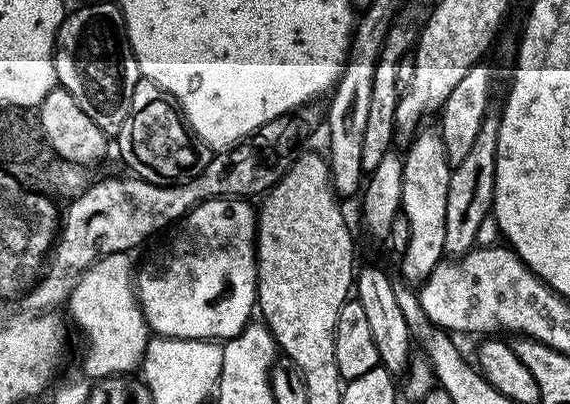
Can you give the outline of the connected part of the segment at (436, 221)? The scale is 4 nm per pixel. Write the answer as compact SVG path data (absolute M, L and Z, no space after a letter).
M419 128L414 140L404 153L404 195L401 213L408 215L408 227L412 227L412 239L408 239L408 251L400 255L400 270L404 280L421 283L444 260L444 207L448 207L448 179L452 166L448 163L441 132L437 128Z

